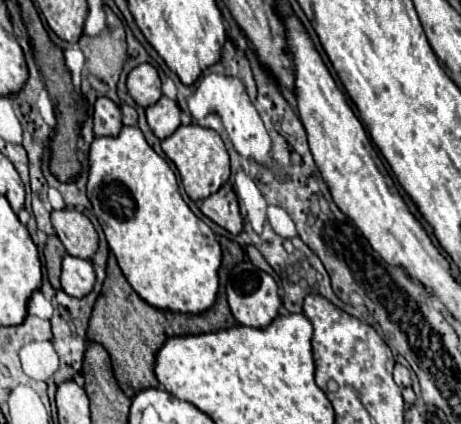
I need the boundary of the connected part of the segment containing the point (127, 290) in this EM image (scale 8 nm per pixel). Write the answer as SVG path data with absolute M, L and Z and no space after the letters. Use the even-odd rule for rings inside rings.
M109 254L107 264L113 264L113 270L107 270L107 282L109 286L103 286L99 298L95 300L93 314L89 318L87 326L87 340L99 342L111 356L113 362L113 376L119 384L119 388L131 398L137 390L143 388L157 388L159 382L153 372L153 362L157 350L163 346L163 342L169 336L179 334L203 334L203 332L215 332L227 326L227 318L213 306L203 314L175 314L169 310L159 310L145 300L137 296L137 292L127 284L123 274L119 272L117 260L113 254Z

